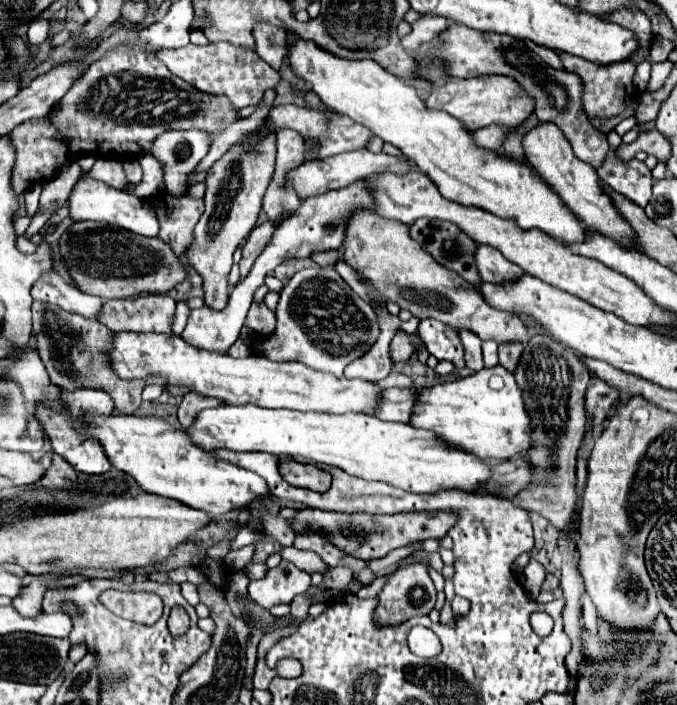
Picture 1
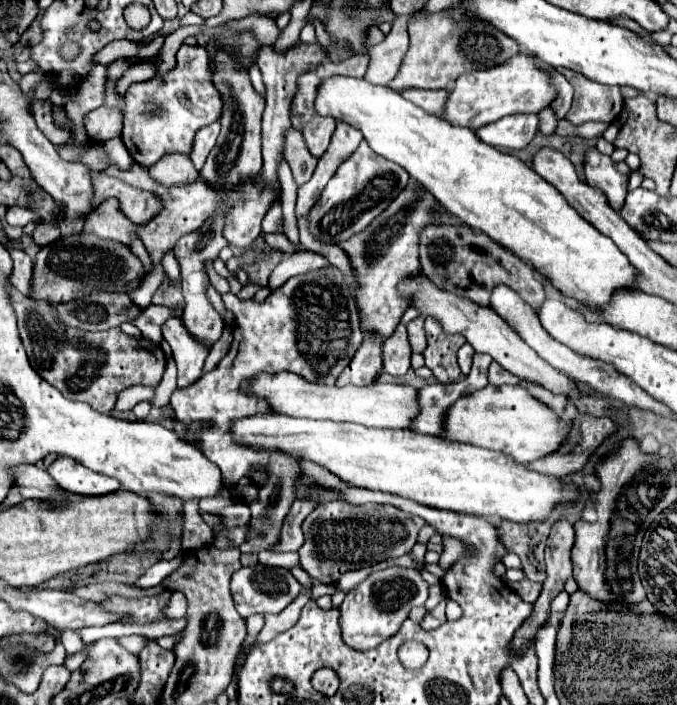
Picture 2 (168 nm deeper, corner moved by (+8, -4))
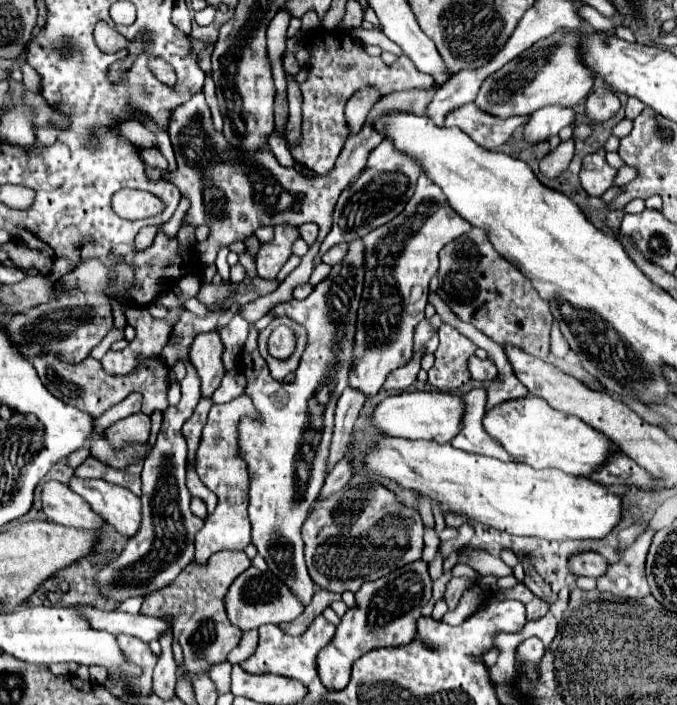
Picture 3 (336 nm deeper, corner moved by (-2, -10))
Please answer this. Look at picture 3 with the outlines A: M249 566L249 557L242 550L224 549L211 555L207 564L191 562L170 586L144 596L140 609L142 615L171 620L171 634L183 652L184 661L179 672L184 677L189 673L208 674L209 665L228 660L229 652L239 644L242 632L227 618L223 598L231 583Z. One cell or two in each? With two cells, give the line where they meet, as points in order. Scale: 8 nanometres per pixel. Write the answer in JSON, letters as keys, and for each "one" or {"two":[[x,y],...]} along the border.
{"A":"one"}

